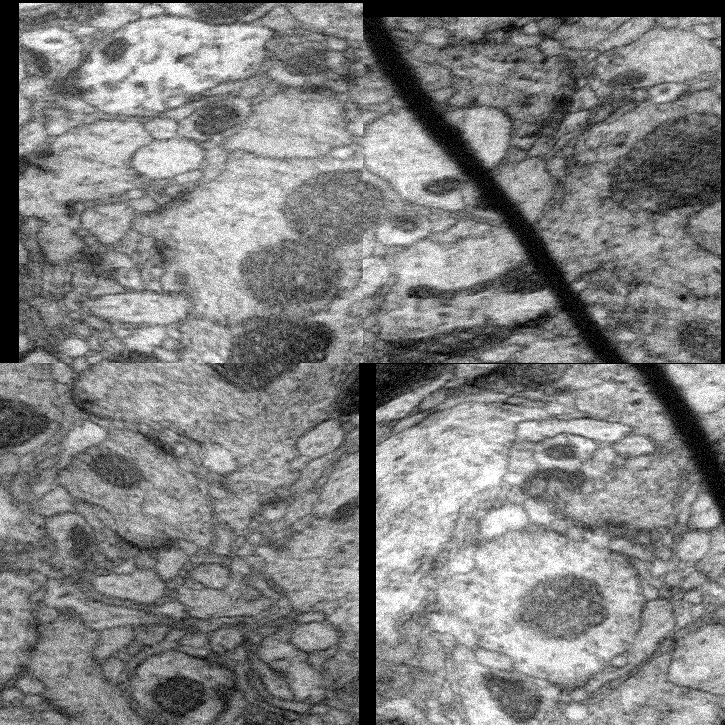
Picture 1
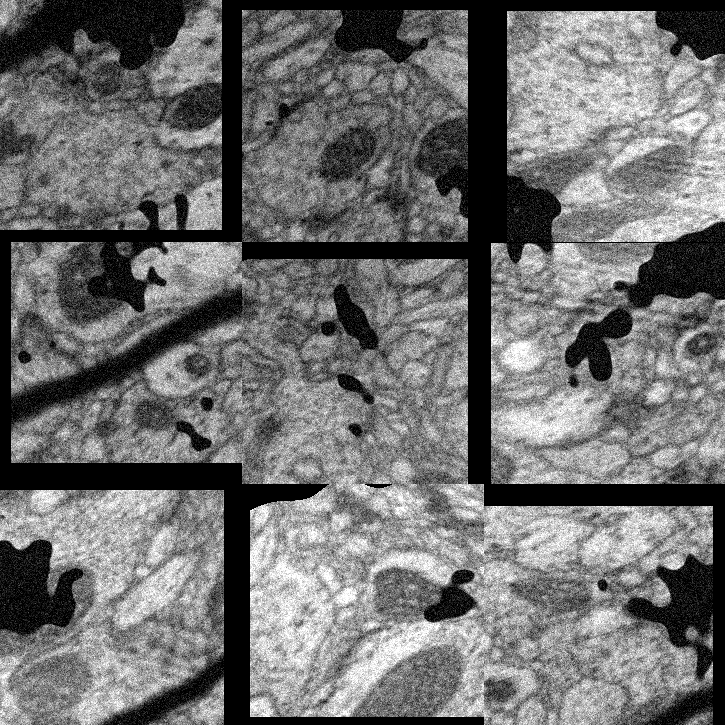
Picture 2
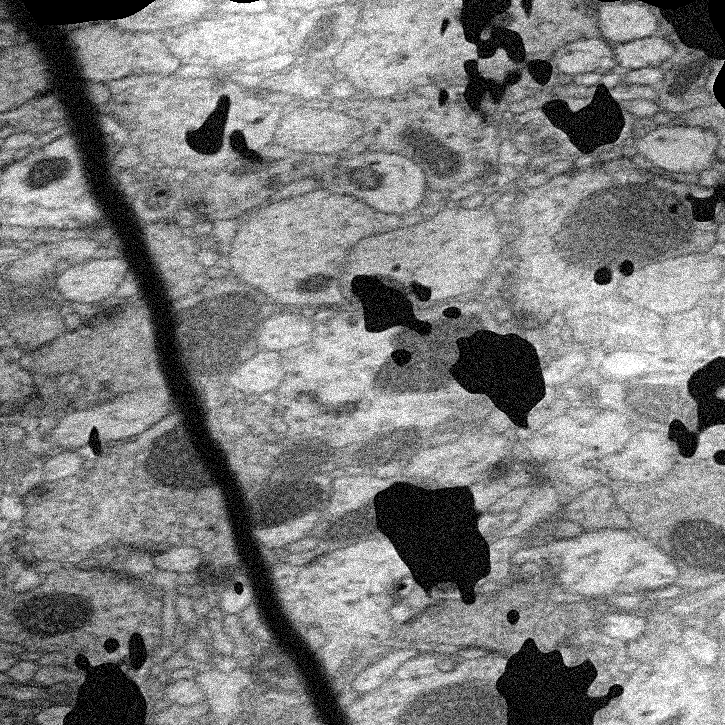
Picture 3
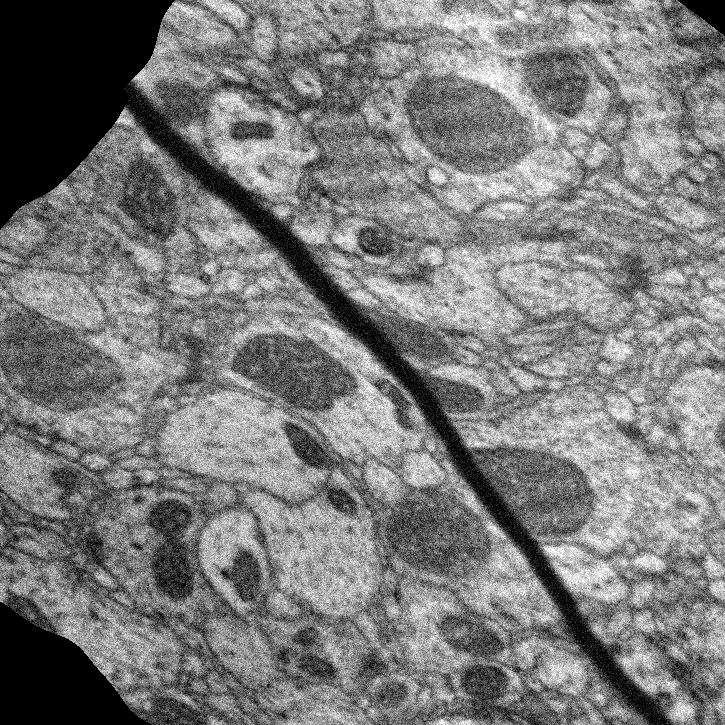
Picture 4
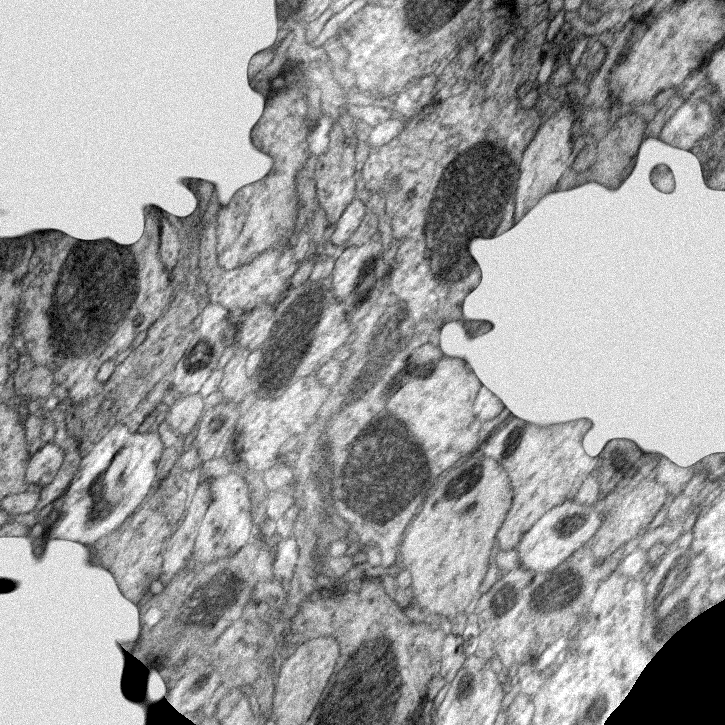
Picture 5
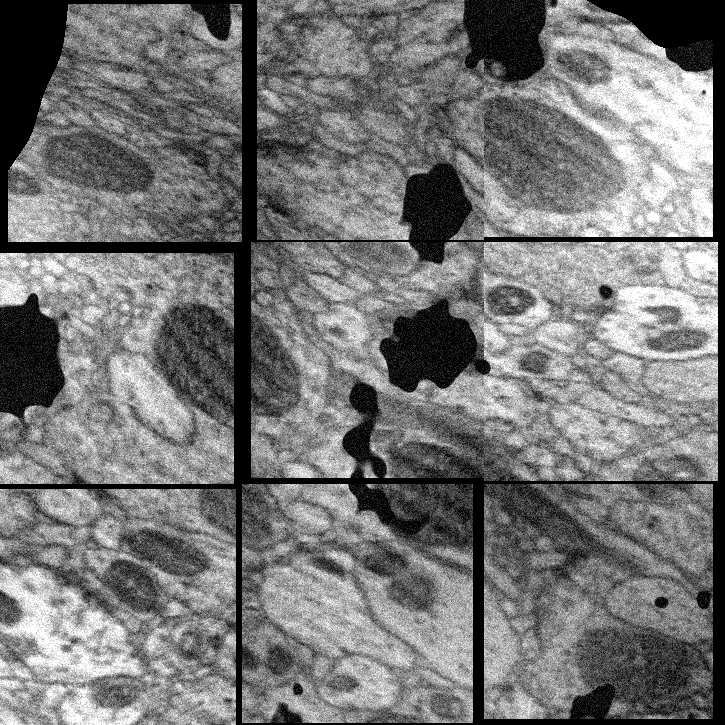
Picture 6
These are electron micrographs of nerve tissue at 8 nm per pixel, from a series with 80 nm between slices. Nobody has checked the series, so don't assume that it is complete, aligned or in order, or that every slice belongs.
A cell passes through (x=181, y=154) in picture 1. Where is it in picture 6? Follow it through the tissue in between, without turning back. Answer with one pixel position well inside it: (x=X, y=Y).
(x=75, y=502)

